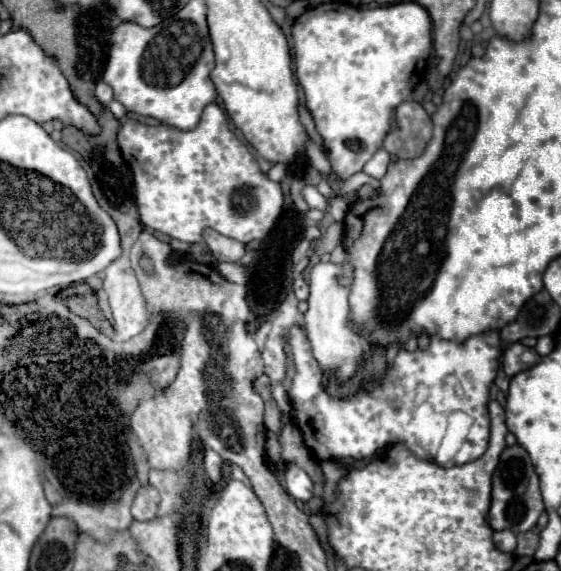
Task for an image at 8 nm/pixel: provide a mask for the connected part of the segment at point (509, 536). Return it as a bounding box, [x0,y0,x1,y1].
[493,530,517,552]

